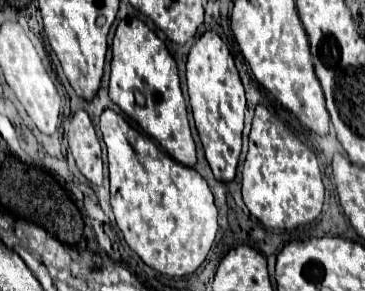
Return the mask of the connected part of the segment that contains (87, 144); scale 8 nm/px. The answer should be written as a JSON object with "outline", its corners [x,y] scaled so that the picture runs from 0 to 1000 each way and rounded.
{"outline":[[[230,375],[208,381],[186,443],[186,491],[219,595],[263,643],[279,636],[279,540],[258,430]]]}

